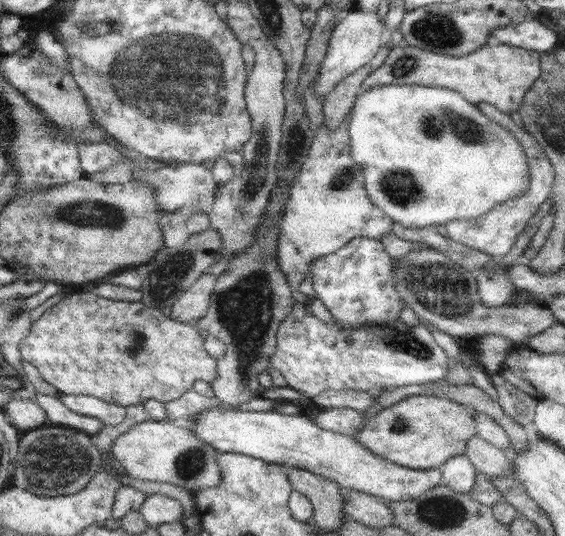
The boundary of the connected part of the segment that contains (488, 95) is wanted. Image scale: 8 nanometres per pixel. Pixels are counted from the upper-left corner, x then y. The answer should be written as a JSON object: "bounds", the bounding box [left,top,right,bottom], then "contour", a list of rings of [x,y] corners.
{"bounds":[361,43,542,115],"contour":[[[488,43],[474,53],[460,57],[435,54],[402,44],[392,46],[388,58],[366,76],[361,92],[388,84],[442,87],[458,91],[468,102],[486,103],[502,115],[519,112],[524,95],[538,79],[542,68],[541,54],[534,50],[504,44]]]}

